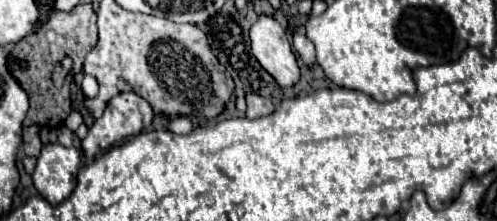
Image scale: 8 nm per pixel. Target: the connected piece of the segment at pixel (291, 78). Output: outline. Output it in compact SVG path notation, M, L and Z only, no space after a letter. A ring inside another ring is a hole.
M258 16L250 30L250 46L254 58L280 88L292 88L300 82L300 68L292 44L274 18Z

